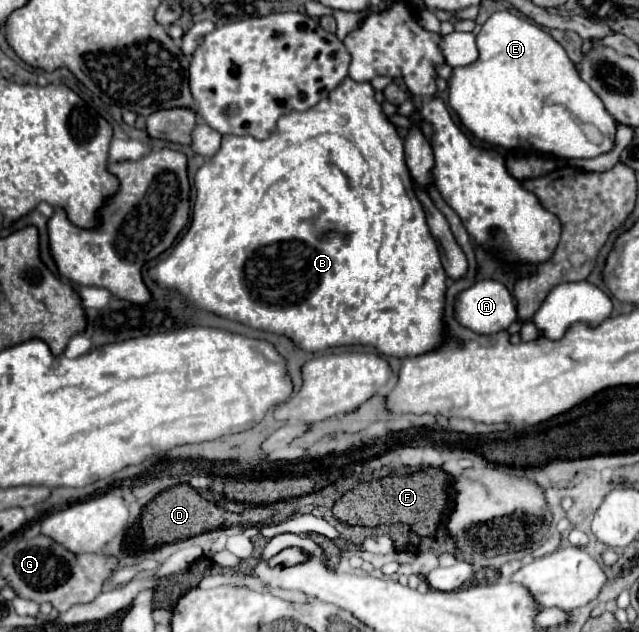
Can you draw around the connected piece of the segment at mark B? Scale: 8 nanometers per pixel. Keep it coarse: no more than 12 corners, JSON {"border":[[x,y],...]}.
{"border":[[345,77],[223,135],[149,277],[305,351],[443,341],[403,139]]}

